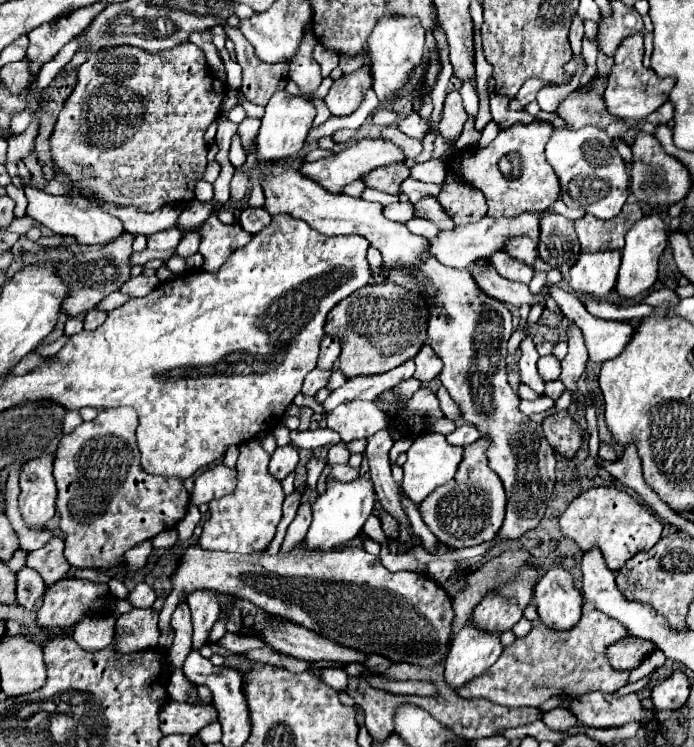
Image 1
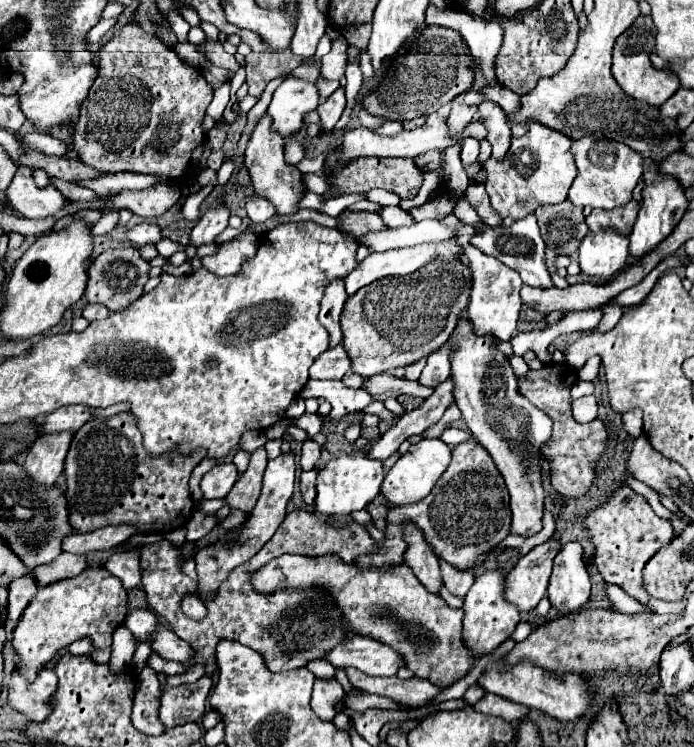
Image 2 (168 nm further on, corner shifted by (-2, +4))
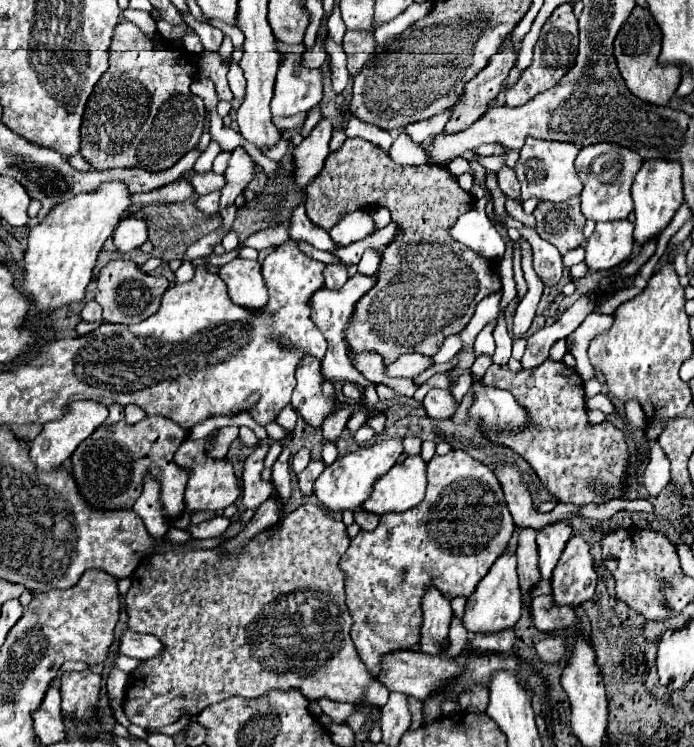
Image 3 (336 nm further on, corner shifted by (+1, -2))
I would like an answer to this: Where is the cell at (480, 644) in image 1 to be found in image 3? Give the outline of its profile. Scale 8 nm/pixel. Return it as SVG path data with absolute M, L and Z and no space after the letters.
M515 554L499 556L495 566L491 566L491 570L487 572L487 578L483 578L483 582L479 582L475 592L467 598L465 614L463 614L463 626L467 628L467 632L471 636L473 634L497 634L501 630L513 628L519 622L523 602L521 602L519 578L517 578L515 568L517 568Z

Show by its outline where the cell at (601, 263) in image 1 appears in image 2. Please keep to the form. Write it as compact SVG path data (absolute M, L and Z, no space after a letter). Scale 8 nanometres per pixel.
M614 228L588 232L578 250L578 262L584 274L598 278L616 276L628 260L628 236Z

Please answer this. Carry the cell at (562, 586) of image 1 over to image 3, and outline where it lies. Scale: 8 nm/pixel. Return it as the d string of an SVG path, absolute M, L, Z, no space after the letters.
M571 536L553 570L553 602L557 606L577 608L593 598L595 584L597 574L593 568L589 546L581 536Z

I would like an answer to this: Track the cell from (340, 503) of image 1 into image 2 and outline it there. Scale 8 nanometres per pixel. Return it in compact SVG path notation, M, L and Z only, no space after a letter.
M356 450L352 454L332 458L316 478L316 510L322 516L348 516L354 510L364 510L380 490L380 484L384 480L384 466L380 460L374 460L366 456L366 450Z

